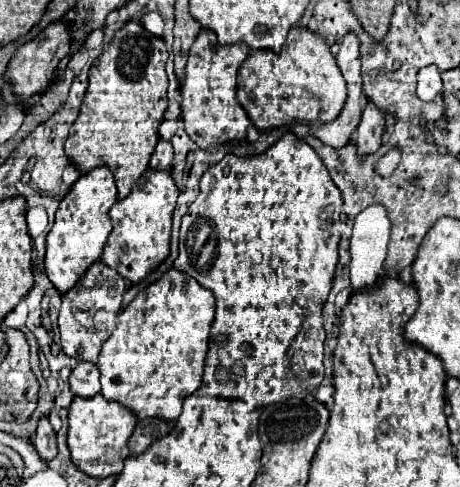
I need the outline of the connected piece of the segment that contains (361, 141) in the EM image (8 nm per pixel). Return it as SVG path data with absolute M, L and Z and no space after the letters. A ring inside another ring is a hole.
M368 100L362 120L358 124L358 136L356 136L356 148L364 154L374 154L382 144L382 132L384 132L384 114L380 108Z

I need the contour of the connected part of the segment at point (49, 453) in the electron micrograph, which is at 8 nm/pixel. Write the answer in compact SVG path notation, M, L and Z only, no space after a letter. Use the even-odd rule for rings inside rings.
M42 416L38 420L38 430L32 438L38 454L44 458L44 460L52 460L56 456L56 432L52 430L50 422L48 422L48 416Z

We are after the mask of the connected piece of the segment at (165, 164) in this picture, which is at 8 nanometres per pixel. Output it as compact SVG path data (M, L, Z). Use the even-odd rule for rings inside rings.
M158 140L152 158L150 158L150 168L158 168L158 170L168 170L172 164L172 144L168 140Z

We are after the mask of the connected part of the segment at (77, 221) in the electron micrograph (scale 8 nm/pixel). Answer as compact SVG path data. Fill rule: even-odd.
M96 166L90 172L82 174L70 186L68 194L62 198L54 226L46 236L46 258L44 258L46 274L54 284L54 288L58 288L60 292L68 292L76 284L76 280L82 278L86 268L90 268L90 264L100 260L102 248L112 228L108 212L116 200L118 196L114 176L106 166Z

